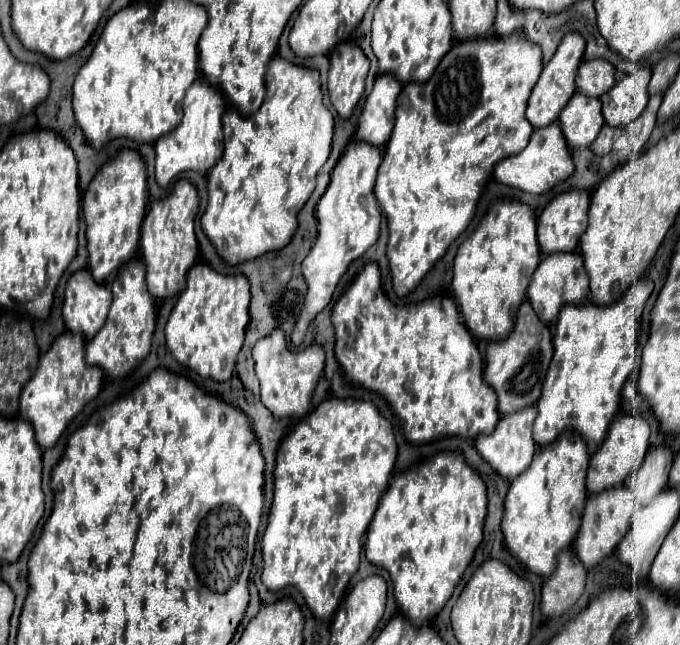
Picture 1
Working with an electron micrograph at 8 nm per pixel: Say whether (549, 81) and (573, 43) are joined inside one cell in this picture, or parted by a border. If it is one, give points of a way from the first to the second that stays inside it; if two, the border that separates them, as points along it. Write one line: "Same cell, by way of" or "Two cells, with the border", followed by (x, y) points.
Same cell, by way of (545, 77)

